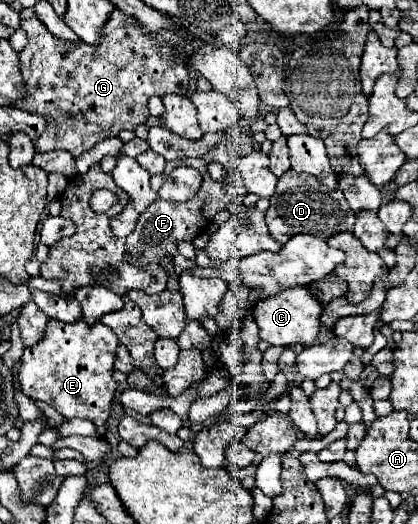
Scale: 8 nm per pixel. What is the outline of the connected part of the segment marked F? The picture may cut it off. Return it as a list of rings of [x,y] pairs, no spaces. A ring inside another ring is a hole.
[[[227,134],[215,148],[209,150],[209,154],[205,158],[189,158],[189,160],[171,160],[165,166],[165,174],[169,174],[169,170],[173,170],[175,166],[193,166],[203,174],[203,184],[197,192],[197,196],[189,202],[167,202],[167,200],[157,200],[153,202],[139,218],[137,228],[127,236],[127,238],[115,238],[109,226],[109,220],[123,210],[129,202],[129,196],[123,192],[115,182],[113,176],[103,172],[99,164],[91,166],[87,174],[77,174],[73,178],[69,178],[69,184],[61,196],[61,206],[63,218],[69,218],[75,222],[77,232],[71,238],[61,238],[51,250],[49,250],[49,258],[47,262],[41,266],[41,276],[43,278],[59,278],[63,282],[63,290],[77,290],[81,286],[87,284],[99,284],[105,286],[113,292],[117,292],[120,296],[127,294],[131,288],[143,290],[147,294],[159,294],[165,290],[167,284],[167,274],[161,268],[161,258],[163,256],[175,256],[177,254],[177,242],[179,240],[193,240],[195,236],[199,236],[213,220],[213,216],[217,212],[221,212],[223,208],[227,208],[227,204],[241,200],[241,182],[237,178],[235,172],[235,164],[239,158],[243,158],[245,154],[249,154],[253,150],[253,142],[249,134]],[[209,162],[219,162],[227,176],[223,182],[215,182],[211,180],[209,172],[207,172],[207,164]],[[97,188],[107,188],[113,194],[117,194],[119,202],[115,206],[111,206],[107,212],[97,214],[91,210],[89,206],[89,198],[93,194],[93,190]],[[91,266],[111,266],[116,267],[117,272],[109,278],[105,278],[103,282],[91,282]]]

